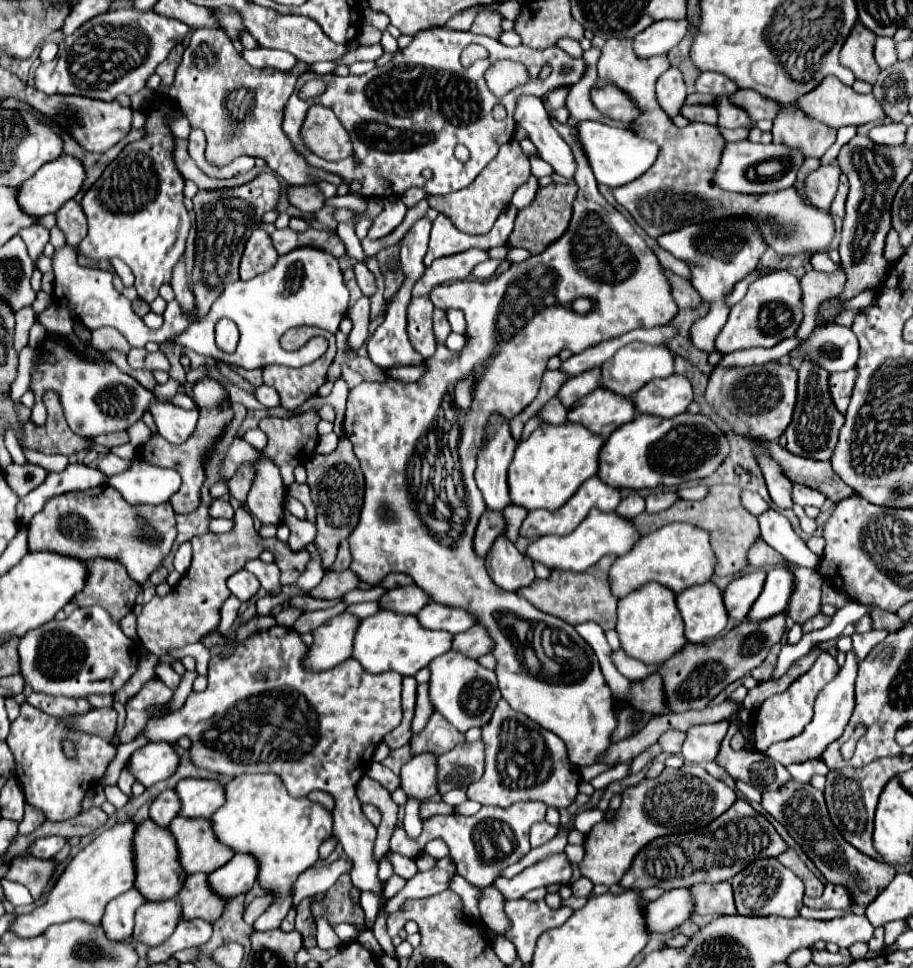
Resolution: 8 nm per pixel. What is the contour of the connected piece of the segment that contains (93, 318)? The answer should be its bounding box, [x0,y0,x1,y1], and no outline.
[53,245,191,347]

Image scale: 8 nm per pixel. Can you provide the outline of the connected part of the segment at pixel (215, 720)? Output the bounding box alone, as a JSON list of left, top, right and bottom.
[139,625,403,891]

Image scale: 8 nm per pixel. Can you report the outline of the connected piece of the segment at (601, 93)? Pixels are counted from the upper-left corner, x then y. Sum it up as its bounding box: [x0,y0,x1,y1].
[591,85,637,121]

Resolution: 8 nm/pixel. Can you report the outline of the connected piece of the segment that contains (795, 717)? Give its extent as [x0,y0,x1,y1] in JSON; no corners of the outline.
[753,651,839,751]

